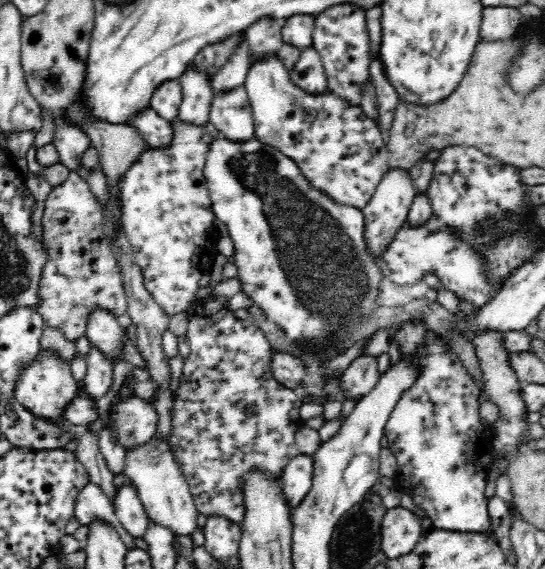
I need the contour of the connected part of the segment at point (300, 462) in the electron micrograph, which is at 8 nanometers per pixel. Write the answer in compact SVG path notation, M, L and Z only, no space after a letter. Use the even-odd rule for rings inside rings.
M305 454L296 455L293 459L290 459L288 466L281 473L280 486L283 498L285 499L287 507L289 507L289 513L292 517L292 511L304 501L304 497L308 495L308 491L313 484L314 477L313 457Z

